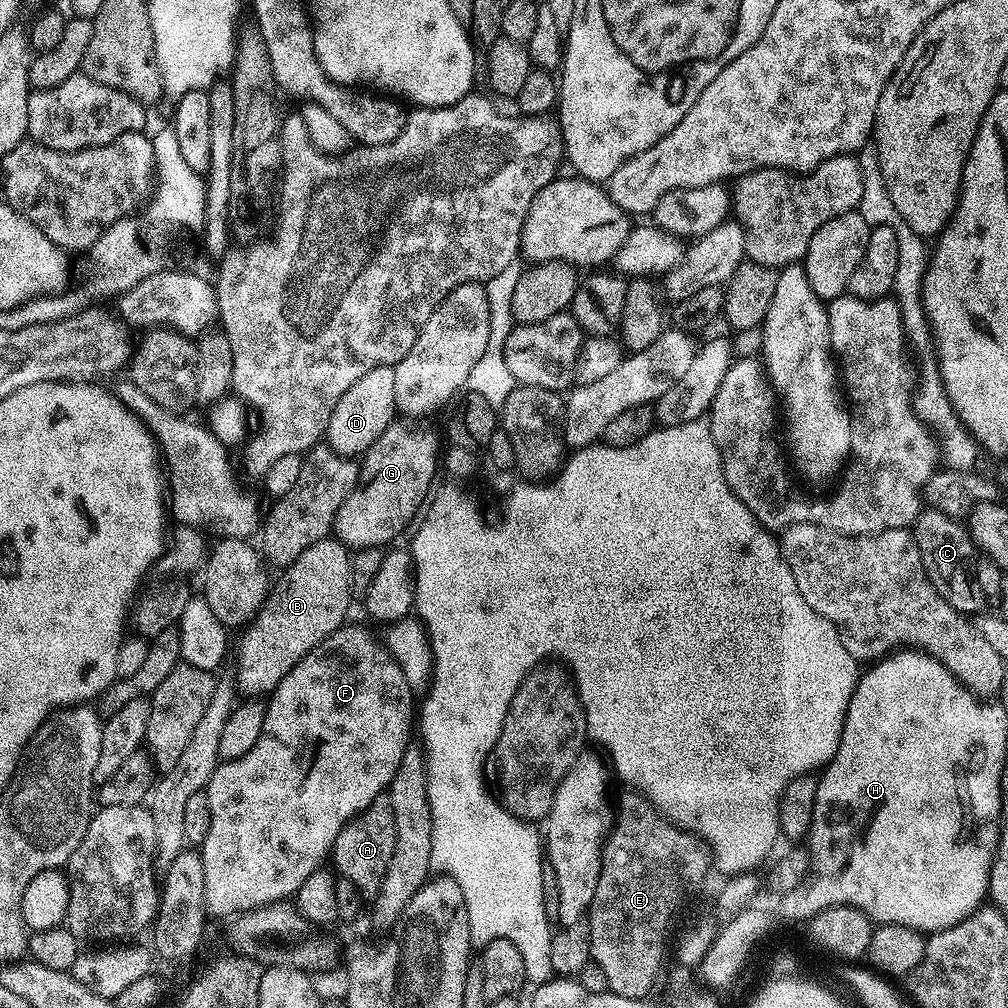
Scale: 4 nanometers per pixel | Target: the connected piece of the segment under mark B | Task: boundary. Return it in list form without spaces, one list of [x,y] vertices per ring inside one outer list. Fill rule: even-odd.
[[[329,536],[326,539],[319,540],[314,545],[307,547],[294,560],[294,562],[280,574],[280,578],[273,583],[273,586],[269,589],[269,594],[264,600],[263,606],[257,612],[255,618],[249,621],[249,624],[243,629],[244,634],[241,636],[238,642],[238,648],[234,650],[234,656],[236,652],[236,676],[234,675],[234,686],[237,693],[242,693],[246,698],[260,698],[264,695],[270,694],[273,689],[276,688],[278,682],[282,680],[290,672],[290,670],[297,664],[301,658],[305,657],[320,641],[324,641],[330,634],[337,631],[337,629],[343,627],[343,624],[347,621],[346,614],[350,606],[350,598],[352,598],[351,580],[349,578],[349,566],[351,564],[351,557],[349,549],[347,549],[339,540],[335,537]]]

